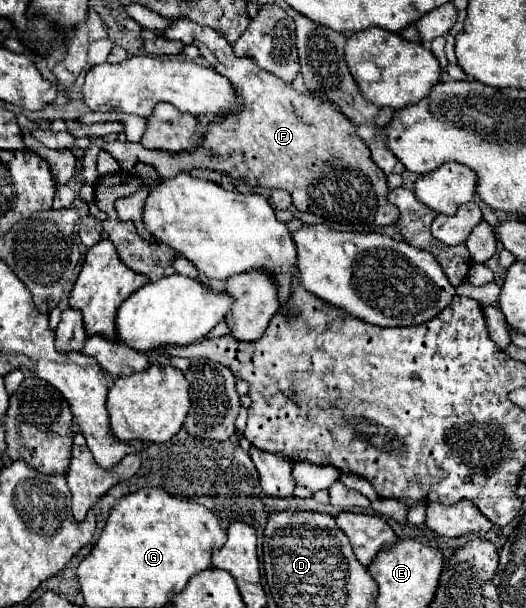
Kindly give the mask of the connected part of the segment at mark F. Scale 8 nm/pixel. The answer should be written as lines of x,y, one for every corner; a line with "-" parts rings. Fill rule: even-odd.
177,18
171,20
163,36
183,44
197,44
207,62
219,62
223,68
215,70
227,76
237,96
241,96
243,110
215,116
205,126
201,148
195,154
177,154
177,158
171,152
147,150
141,144
89,138
91,144
113,154
123,170
129,172
135,162
145,162
155,166
161,178
171,178
181,170
217,168
233,178
243,176
251,186
281,188
291,194
293,206
299,212
311,212
331,222
345,226
397,222
399,210
387,202
387,178
371,160
369,148
355,134
355,126
341,114
341,108
321,98
321,94
299,94
293,84
281,82
275,74
261,70
249,56
235,56
227,38
209,26

